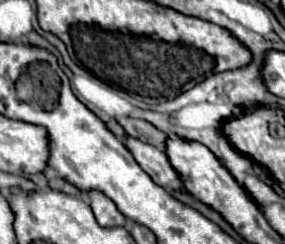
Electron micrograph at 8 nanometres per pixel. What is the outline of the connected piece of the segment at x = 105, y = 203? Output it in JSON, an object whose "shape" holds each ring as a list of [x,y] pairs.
{"shape":[[[88,191],[86,201],[92,207],[96,221],[102,227],[124,227],[126,225],[126,217],[118,211],[116,203],[112,203],[106,195],[102,195],[98,191]]]}

